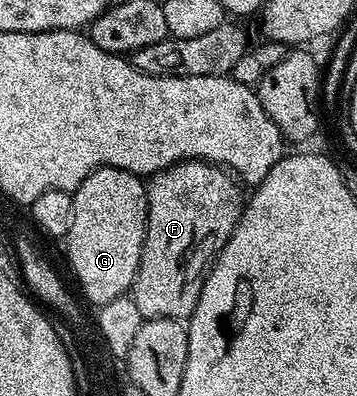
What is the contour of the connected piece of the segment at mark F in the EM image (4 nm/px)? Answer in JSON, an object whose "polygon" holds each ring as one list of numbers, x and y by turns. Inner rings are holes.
{"polygon":[[180,161,151,174,146,188,148,222,144,228,144,246,130,295,134,303,138,303,138,311,146,319,165,317,184,321,192,316,198,295,204,286,205,274,212,268,213,261,239,223,246,201,243,196,240,198,241,186,237,178,229,170,211,165,209,161]]}

